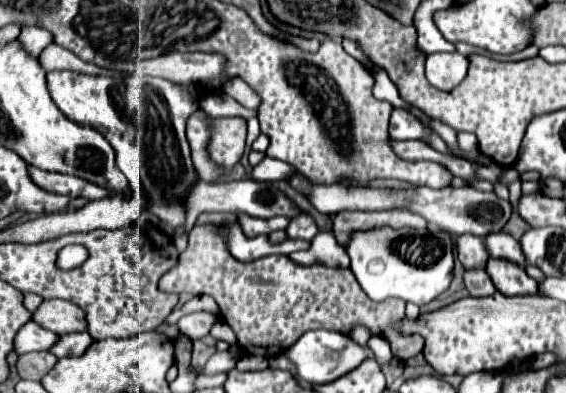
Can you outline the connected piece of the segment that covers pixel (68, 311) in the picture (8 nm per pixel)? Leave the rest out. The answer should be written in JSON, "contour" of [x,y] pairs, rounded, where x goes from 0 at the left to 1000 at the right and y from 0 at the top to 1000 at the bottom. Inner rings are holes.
{"contour":[[[88,761],[74,766],[67,791],[57,807],[71,832],[95,842],[99,852],[120,852],[120,847],[145,847],[152,842],[152,796],[134,781],[131,771],[110,766],[110,761]]]}

